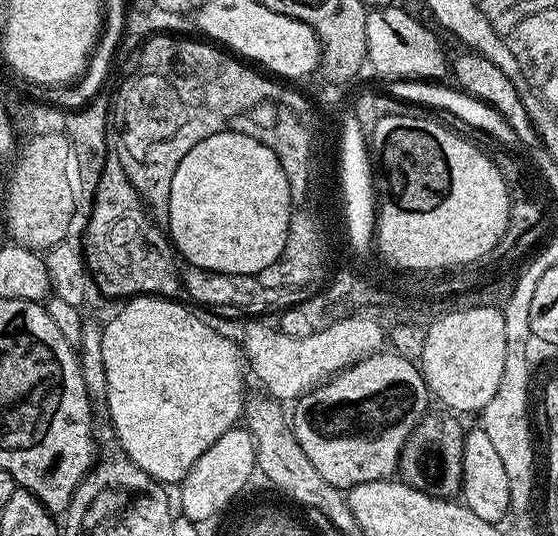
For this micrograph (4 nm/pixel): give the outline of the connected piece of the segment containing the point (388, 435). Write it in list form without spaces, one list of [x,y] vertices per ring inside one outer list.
[[[385,353],[372,354],[369,358],[348,366],[346,370],[340,370],[329,381],[296,399],[292,407],[294,410],[291,410],[291,425],[298,444],[303,452],[307,452],[307,460],[315,464],[315,472],[319,472],[319,476],[323,476],[327,484],[342,492],[367,481],[392,479],[398,473],[397,461],[401,458],[405,441],[430,409],[428,406],[431,395],[420,369],[397,353]]]

